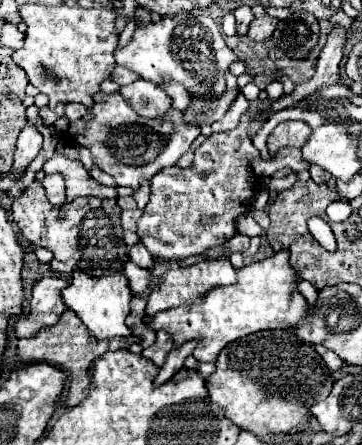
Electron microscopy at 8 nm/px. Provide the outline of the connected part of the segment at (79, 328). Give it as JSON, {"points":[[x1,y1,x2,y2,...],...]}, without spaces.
{"points":[[66,308,62,312,58,324,54,324,52,328,44,328,44,332,38,332,32,338,18,340,18,356,24,362,50,362,52,366,64,368,72,376,72,384,70,384,70,392,68,392,68,406,76,406,88,396,92,360,100,358,108,350,122,350,122,348,128,348,130,344,140,342,140,340,142,338,134,338,134,336,112,338,112,340,94,340,94,338,90,338,88,328,82,324,82,320,76,316,76,312,70,312]]}

